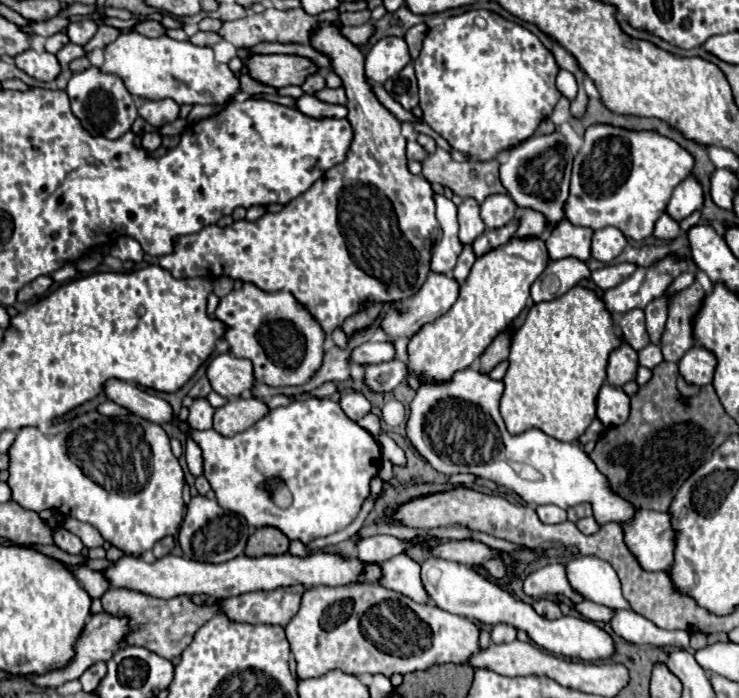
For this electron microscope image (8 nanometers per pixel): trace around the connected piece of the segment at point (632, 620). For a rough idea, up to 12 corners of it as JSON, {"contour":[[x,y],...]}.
{"contour":[[616,609],[614,635],[634,645],[688,649],[682,630],[656,629],[630,609]]}

